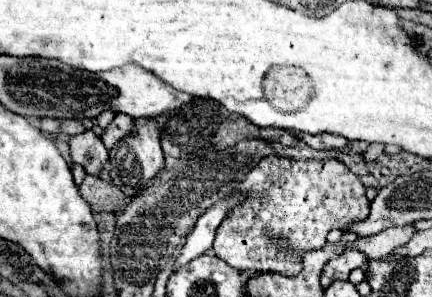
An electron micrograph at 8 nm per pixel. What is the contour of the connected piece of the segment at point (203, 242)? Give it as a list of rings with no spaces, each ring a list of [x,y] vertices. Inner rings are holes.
[[[236,194],[226,196],[224,200],[218,202],[218,206],[210,208],[208,214],[202,214],[196,222],[196,226],[192,228],[192,232],[188,234],[188,240],[184,244],[184,248],[180,250],[172,272],[180,270],[180,266],[186,266],[192,258],[198,258],[200,254],[206,254],[212,248],[214,242],[214,232],[218,228],[218,224],[224,220],[224,216],[230,212],[230,208],[236,206]]]

